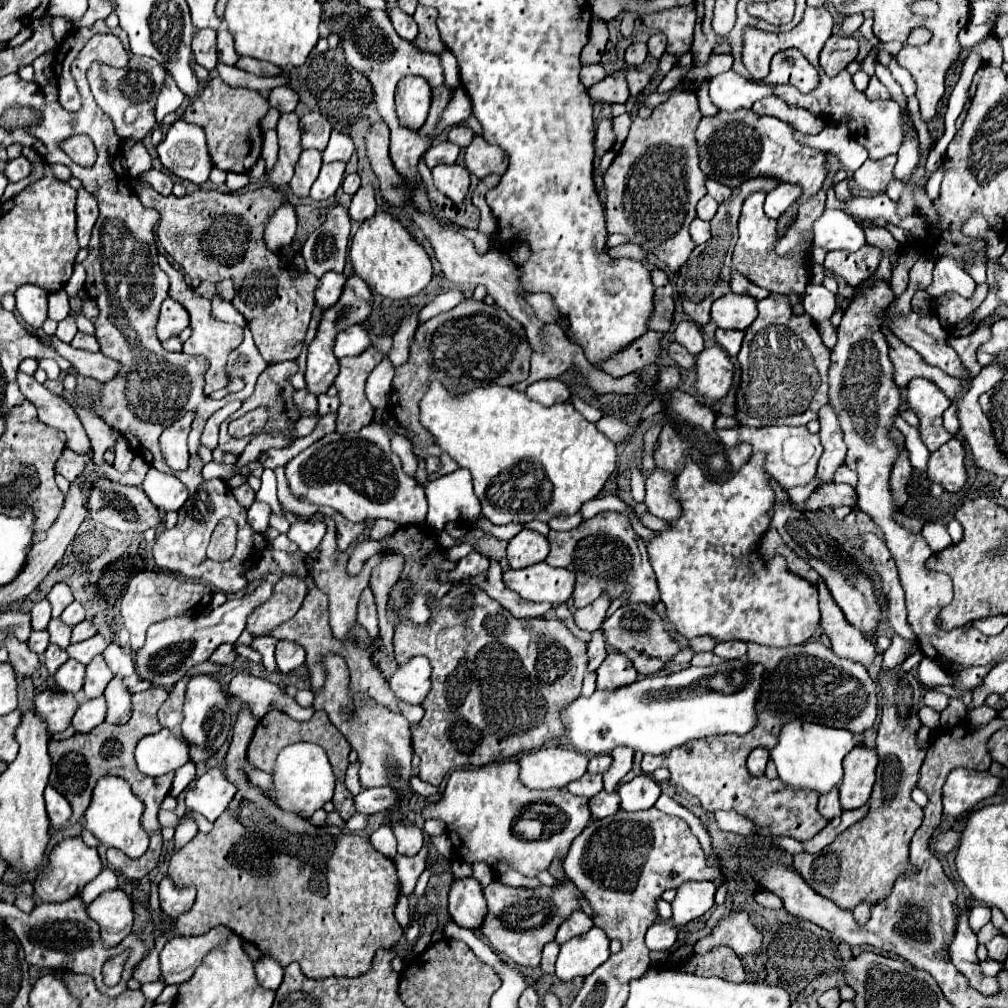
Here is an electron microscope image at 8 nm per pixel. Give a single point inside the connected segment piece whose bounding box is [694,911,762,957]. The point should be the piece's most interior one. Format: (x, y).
(737, 931)

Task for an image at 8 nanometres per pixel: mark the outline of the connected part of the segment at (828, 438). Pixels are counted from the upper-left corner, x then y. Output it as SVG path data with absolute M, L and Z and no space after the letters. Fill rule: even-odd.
M824 405L820 409L818 421L820 421L820 439L822 439L824 453L818 461L816 477L818 477L818 487L822 487L828 483L834 483L834 473L836 473L838 465L844 463L844 457L846 457L846 445L842 439L842 431L840 431L836 413L832 411L830 405Z

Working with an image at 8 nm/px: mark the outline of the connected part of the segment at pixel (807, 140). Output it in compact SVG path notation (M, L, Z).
M790 125L790 127L792 127L792 133L794 133L794 139L798 139L802 145L807 145L823 152L830 152L838 157L840 163L846 165L846 167L850 165L852 169L858 169L868 159L868 151L860 143L856 143L852 139L852 135L846 129L846 125L828 125L816 137L804 135L794 125Z

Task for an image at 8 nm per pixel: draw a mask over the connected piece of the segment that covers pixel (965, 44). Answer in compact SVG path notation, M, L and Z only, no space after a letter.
M982 23L982 25L968 25L968 29L960 31L960 45L962 49L970 49L974 43L978 43L986 33L990 33L992 23Z

